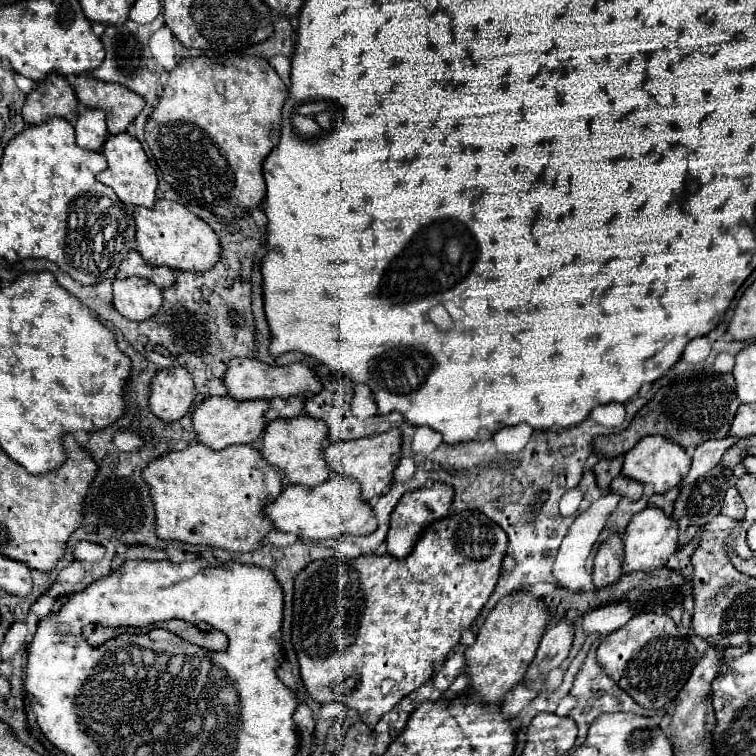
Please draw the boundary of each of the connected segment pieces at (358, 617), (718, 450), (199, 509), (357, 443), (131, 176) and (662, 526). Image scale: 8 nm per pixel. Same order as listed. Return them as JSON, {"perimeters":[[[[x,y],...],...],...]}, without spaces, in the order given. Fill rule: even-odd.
{"perimeters":[[[[463,510],[423,530],[407,558],[363,554],[355,560],[333,556],[311,562],[295,578],[293,598],[293,646],[301,664],[301,678],[311,698],[321,704],[343,702],[357,710],[367,726],[375,726],[379,722],[377,718],[387,714],[401,698],[429,682],[449,652],[459,644],[461,632],[479,616],[499,580],[505,550],[507,534],[499,524],[481,512]],[[475,540],[477,560],[473,552]],[[387,680],[391,688],[383,690]]],[[[727,436],[723,440],[709,440],[709,442],[703,442],[701,446],[695,448],[695,454],[693,454],[693,466],[687,474],[687,478],[683,480],[683,484],[691,484],[695,482],[697,478],[701,478],[707,470],[715,468],[719,462],[721,462],[721,456],[735,444],[735,438]]],[[[201,442],[189,444],[185,450],[169,452],[163,458],[153,460],[145,472],[145,482],[151,486],[151,498],[157,516],[157,536],[163,540],[177,540],[187,544],[201,544],[223,548],[229,552],[253,552],[257,550],[265,536],[275,528],[263,514],[263,504],[269,506],[283,492],[285,476],[263,460],[255,446],[231,446],[225,450],[211,450]]],[[[393,428],[381,434],[373,434],[373,436],[365,436],[359,440],[349,440],[349,442],[339,442],[339,444],[331,444],[325,448],[325,458],[329,462],[331,468],[335,468],[337,472],[357,478],[361,482],[361,496],[365,502],[369,502],[375,496],[381,496],[383,492],[387,492],[387,488],[393,482],[393,472],[401,460],[401,430]]],[[[127,132],[117,134],[117,136],[109,136],[103,146],[103,156],[107,158],[109,166],[105,172],[97,174],[97,180],[103,182],[105,186],[113,188],[121,202],[131,204],[131,206],[153,208],[155,206],[155,190],[157,190],[157,174],[147,158],[141,142]]],[[[649,506],[645,510],[641,510],[639,514],[635,514],[635,518],[631,518],[623,542],[625,542],[625,562],[623,562],[623,572],[637,572],[637,570],[655,570],[659,566],[667,566],[667,560],[677,552],[679,548],[679,528],[677,522],[673,518],[669,518],[661,508],[657,506]]]]}

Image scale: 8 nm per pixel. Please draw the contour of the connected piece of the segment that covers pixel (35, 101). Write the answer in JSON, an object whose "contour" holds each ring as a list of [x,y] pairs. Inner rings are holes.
{"contour":[[[51,74],[39,82],[39,86],[27,96],[23,104],[23,118],[29,126],[41,124],[53,116],[65,118],[73,124],[79,112],[81,106],[71,84],[59,74]]]}

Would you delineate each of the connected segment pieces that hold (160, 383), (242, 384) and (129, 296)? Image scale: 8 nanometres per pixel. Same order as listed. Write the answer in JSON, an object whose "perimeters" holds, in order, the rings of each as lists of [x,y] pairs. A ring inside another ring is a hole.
{"perimeters":[[[[177,366],[159,370],[151,384],[149,408],[157,418],[165,422],[177,422],[189,412],[195,394],[193,378],[185,368]]],[[[233,358],[225,374],[225,384],[227,384],[229,396],[235,400],[257,400],[257,398],[271,400],[271,398],[289,398],[297,394],[311,396],[323,390],[321,380],[303,362],[289,364],[289,366],[269,366],[257,358]]],[[[117,278],[113,282],[113,304],[127,320],[151,318],[163,302],[161,288],[143,278]]]]}

